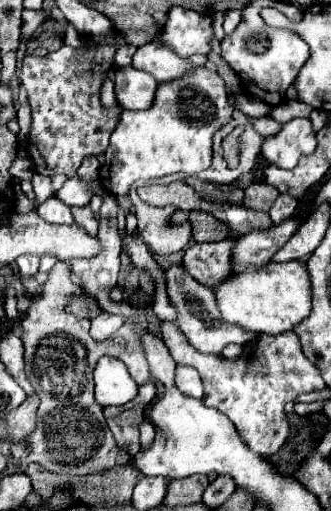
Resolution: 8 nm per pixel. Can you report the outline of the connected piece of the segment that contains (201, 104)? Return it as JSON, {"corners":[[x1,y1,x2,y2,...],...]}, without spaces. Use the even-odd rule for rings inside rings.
{"corners":[[193,67,191,73,185,73,179,79,171,79,165,83,159,83,155,91,155,101,145,111,121,111,119,123,111,135,109,147,105,151,105,165,101,167,101,185,107,193,115,197,125,197,129,187,139,179,157,179,171,173,187,173,197,175,199,171,207,169,211,165,211,141,213,135,231,121,233,107,227,101,227,93,223,91,223,79,209,71,207,67]]}

